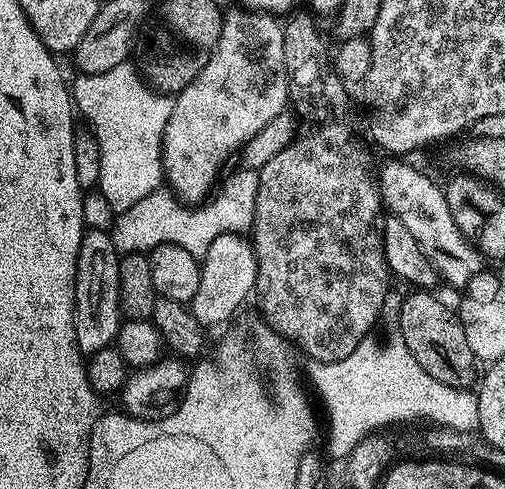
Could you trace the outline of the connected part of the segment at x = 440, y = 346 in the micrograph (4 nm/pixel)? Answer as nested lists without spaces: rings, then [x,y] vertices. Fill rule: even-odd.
[[[412,290],[409,293],[400,302],[400,333],[406,346],[410,346],[410,354],[414,354],[418,366],[422,366],[422,370],[426,370],[431,378],[436,378],[446,386],[471,389],[478,380],[478,361],[470,352],[463,327],[453,309],[448,309],[438,297],[432,296],[436,294],[431,291]]]

